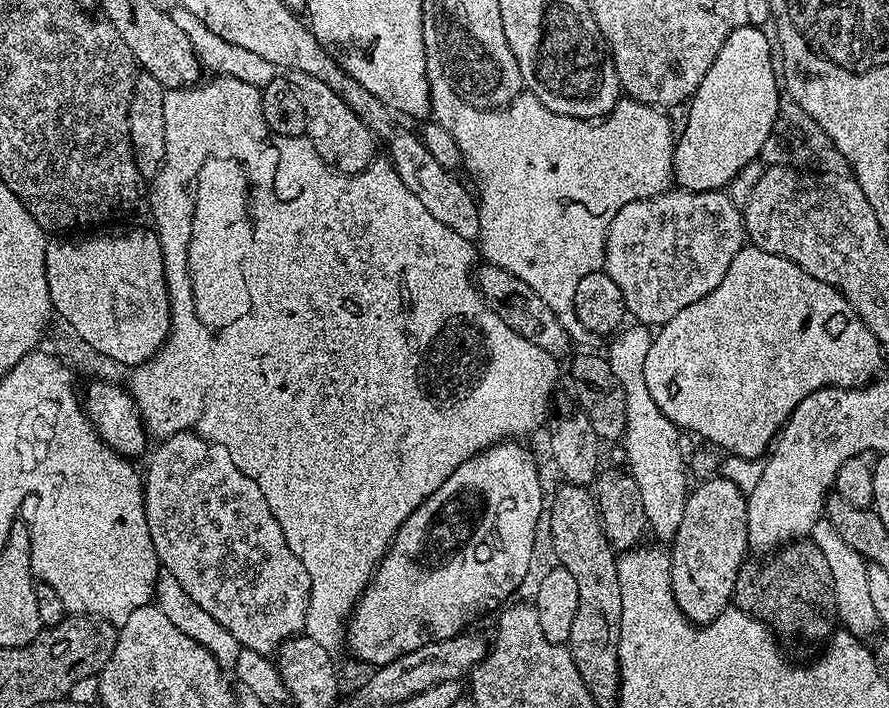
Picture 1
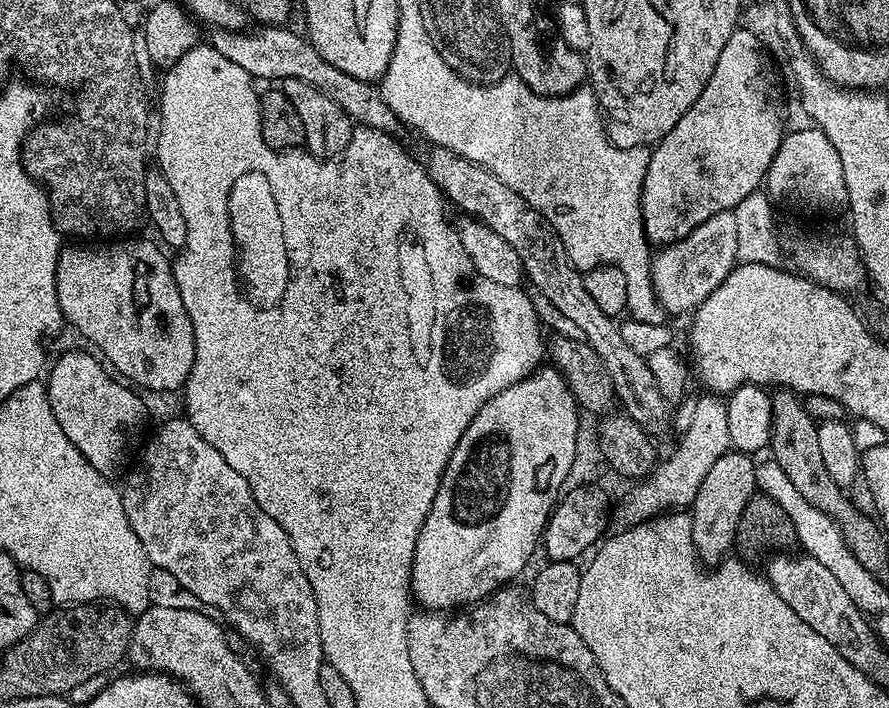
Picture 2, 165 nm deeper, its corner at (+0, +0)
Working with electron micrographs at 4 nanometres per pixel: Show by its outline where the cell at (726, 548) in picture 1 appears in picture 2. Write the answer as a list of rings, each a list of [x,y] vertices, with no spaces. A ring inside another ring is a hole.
[[[729,450],[718,458],[698,489],[698,494],[690,505],[692,517],[692,537],[696,555],[705,565],[715,566],[729,555],[736,544],[736,531],[746,502],[757,495],[755,472],[757,461],[747,452]]]

